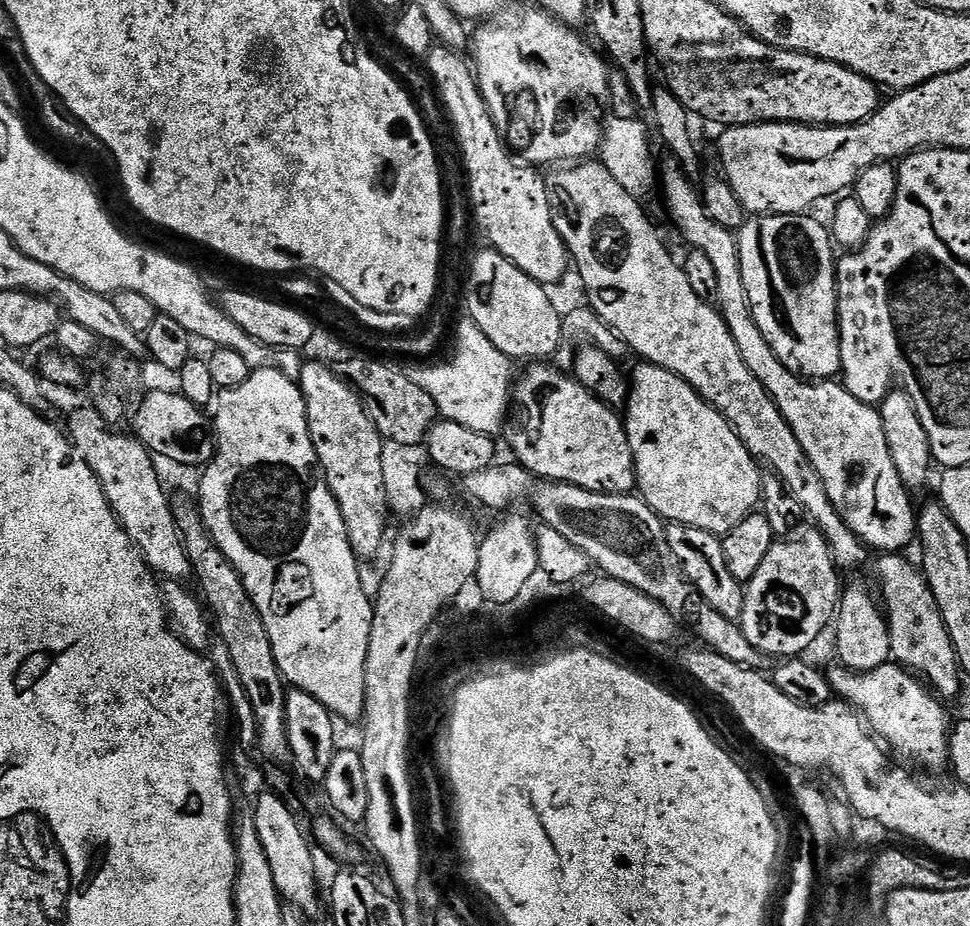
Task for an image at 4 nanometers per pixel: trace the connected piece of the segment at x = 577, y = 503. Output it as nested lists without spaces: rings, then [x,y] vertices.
[[[518,462],[512,464],[493,463],[491,468],[482,470],[473,476],[463,477],[464,488],[481,504],[484,508],[504,508],[511,500],[528,500],[532,503],[532,508],[544,519],[543,523],[547,527],[558,530],[570,546],[574,546],[584,555],[593,565],[601,568],[605,577],[626,582],[626,586],[632,586],[642,594],[654,598],[663,606],[674,619],[681,629],[689,628],[697,636],[701,645],[707,646],[713,652],[722,654],[722,658],[730,658],[730,662],[738,662],[738,666],[759,669],[760,663],[766,660],[763,652],[759,652],[750,642],[746,642],[746,634],[741,630],[739,623],[734,620],[727,620],[688,579],[686,573],[680,569],[680,564],[674,558],[670,550],[668,541],[668,530],[665,521],[656,515],[651,506],[636,494],[621,494],[619,492],[591,492],[582,490],[573,484],[557,484],[555,482],[541,482],[531,472],[527,472]]]

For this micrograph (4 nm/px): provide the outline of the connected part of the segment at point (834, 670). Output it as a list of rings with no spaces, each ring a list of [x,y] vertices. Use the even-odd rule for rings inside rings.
[[[895,662],[862,673],[849,671],[843,666],[832,666],[827,669],[826,675],[832,684],[833,693],[843,703],[852,705],[864,717],[873,733],[901,761],[913,760],[932,772],[949,767],[950,720],[948,724],[948,716],[944,713],[945,705],[919,676]]]

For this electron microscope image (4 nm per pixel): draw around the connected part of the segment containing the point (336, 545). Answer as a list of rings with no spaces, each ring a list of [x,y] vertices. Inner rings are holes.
[[[257,368],[252,377],[242,386],[227,389],[228,404],[217,403],[216,420],[214,416],[214,436],[216,455],[203,469],[198,493],[198,511],[204,521],[205,529],[213,542],[220,547],[222,554],[238,570],[254,606],[258,606],[258,614],[262,614],[262,622],[266,622],[266,630],[270,634],[270,646],[274,650],[274,658],[278,662],[280,675],[293,689],[310,694],[326,706],[333,717],[344,720],[359,721],[364,715],[364,691],[366,690],[366,654],[370,646],[370,630],[372,629],[372,610],[374,607],[370,596],[364,593],[364,584],[360,581],[361,561],[352,548],[346,530],[346,522],[342,518],[342,510],[330,490],[327,480],[316,459],[314,442],[308,425],[306,402],[300,393],[297,381],[286,378],[277,368]]]

